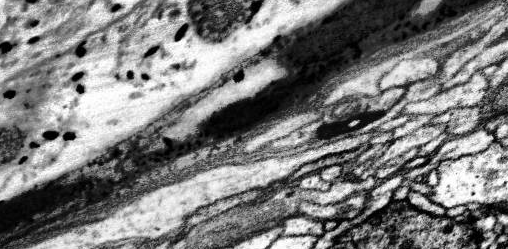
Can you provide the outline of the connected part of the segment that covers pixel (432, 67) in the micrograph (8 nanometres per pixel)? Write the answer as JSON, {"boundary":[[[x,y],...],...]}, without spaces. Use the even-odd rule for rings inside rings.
{"boundary":[[[420,55],[414,59],[404,59],[382,77],[380,89],[386,91],[392,87],[408,87],[410,83],[434,77],[438,71],[440,71],[440,63],[432,55]]]}

